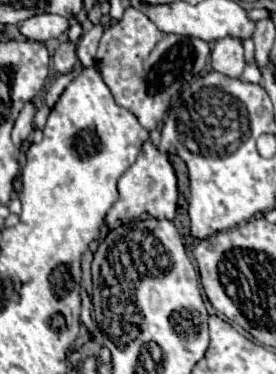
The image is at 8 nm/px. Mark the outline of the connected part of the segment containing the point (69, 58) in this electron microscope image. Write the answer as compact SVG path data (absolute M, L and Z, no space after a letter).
M69 39L63 41L57 49L55 49L55 55L53 55L53 63L55 63L55 69L59 73L69 73L73 69L77 61L77 55L75 55L75 43L71 43Z

